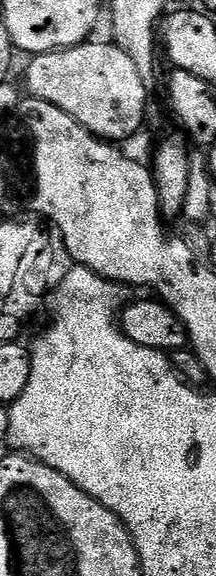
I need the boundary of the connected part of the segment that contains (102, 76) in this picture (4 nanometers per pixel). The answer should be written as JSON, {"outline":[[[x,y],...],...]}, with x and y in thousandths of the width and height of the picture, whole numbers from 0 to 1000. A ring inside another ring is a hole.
{"outline":[[[398,71],[356,82],[315,82],[287,89],[222,89],[208,95],[162,95],[130,104],[134,118],[116,123],[116,144],[134,149],[130,163],[162,172],[236,175],[292,196],[347,203],[366,217],[398,220],[421,233],[472,245],[546,245],[597,241],[653,219],[676,219],[671,181],[681,153],[662,148],[662,134],[644,134],[644,120],[606,108],[606,99],[551,85],[537,73],[431,75]]]}

